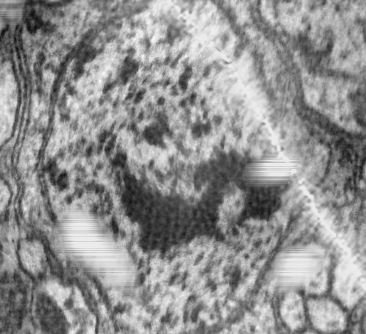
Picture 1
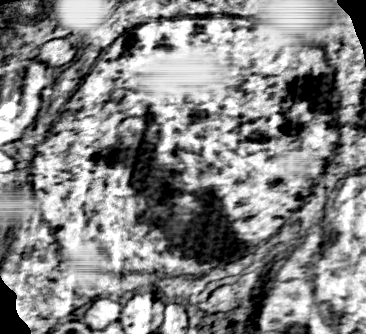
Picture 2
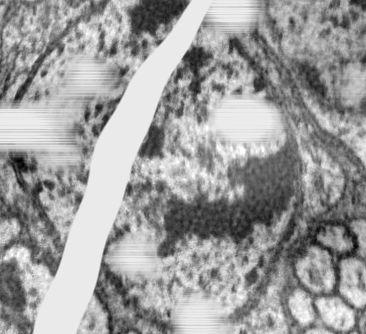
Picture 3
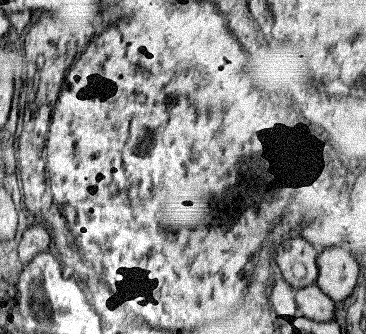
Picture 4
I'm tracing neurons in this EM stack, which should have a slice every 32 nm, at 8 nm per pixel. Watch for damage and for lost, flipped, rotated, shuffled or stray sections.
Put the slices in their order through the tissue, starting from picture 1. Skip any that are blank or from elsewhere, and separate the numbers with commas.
1, 2, 3, 4

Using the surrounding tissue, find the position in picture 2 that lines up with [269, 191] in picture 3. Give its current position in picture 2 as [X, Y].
[200, 239]

